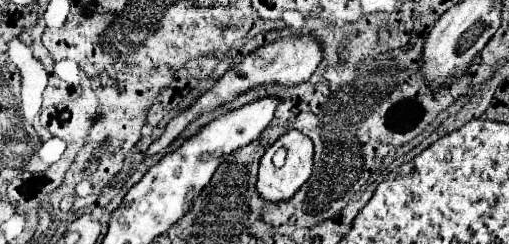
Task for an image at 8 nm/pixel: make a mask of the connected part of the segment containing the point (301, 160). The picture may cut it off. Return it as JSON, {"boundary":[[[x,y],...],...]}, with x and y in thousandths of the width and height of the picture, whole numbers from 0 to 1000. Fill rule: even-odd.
{"boundary":[[[568,533],[560,541],[552,566],[544,566],[517,631],[513,648],[513,680],[509,680],[509,738],[505,738],[505,787],[521,811],[521,820],[532,820],[532,828],[548,828],[548,820],[564,820],[572,811],[611,721],[611,697],[615,697],[615,582],[591,549],[591,533]],[[560,598],[564,607],[564,656],[552,689],[544,689],[532,648],[540,631],[544,607]]]}

